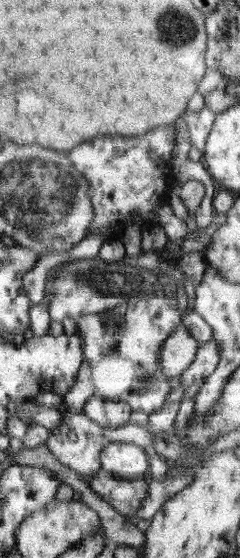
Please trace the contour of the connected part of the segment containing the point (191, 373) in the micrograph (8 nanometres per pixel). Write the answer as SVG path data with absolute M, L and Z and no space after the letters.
M214 340L206 341L197 348L193 361L187 365L187 369L181 375L181 386L186 388L193 383L203 381L215 369L220 351Z

